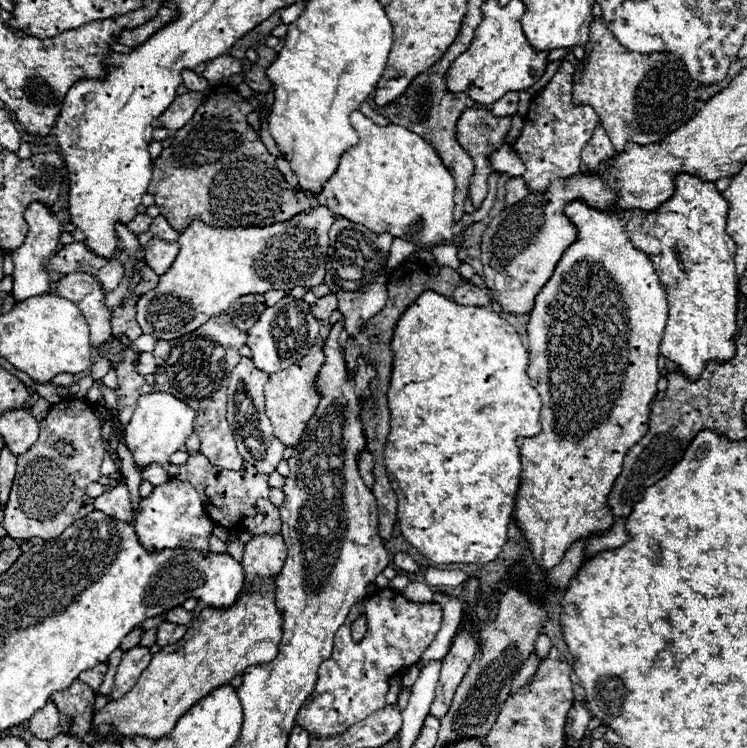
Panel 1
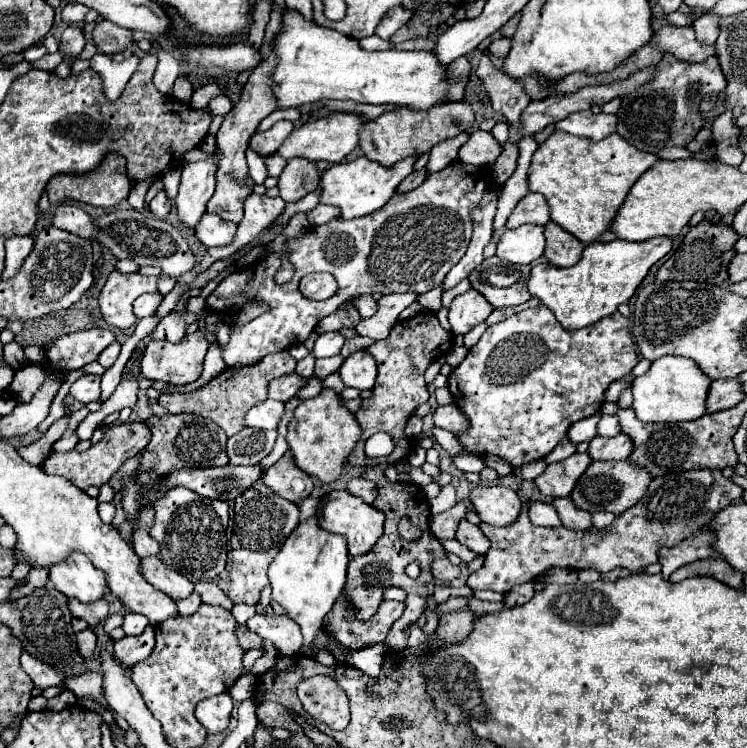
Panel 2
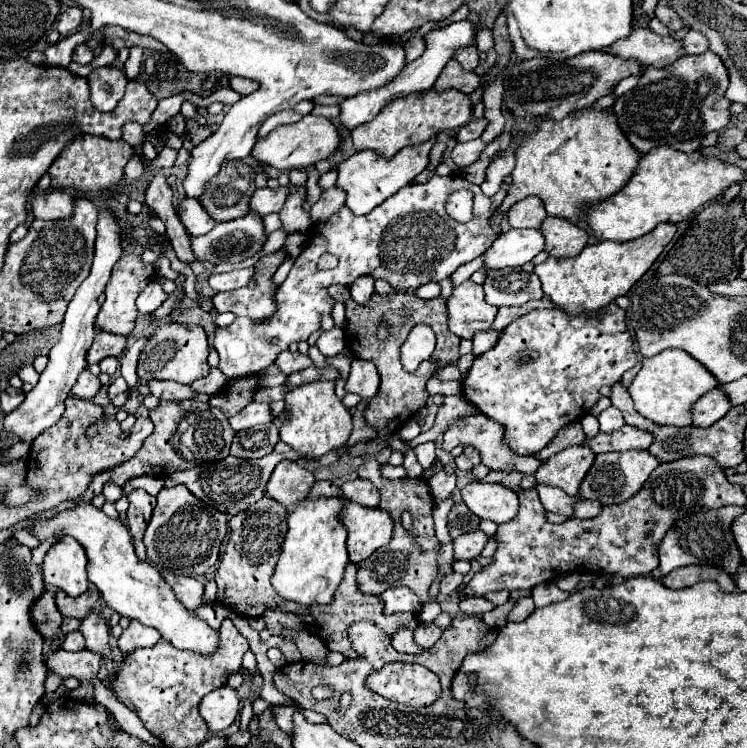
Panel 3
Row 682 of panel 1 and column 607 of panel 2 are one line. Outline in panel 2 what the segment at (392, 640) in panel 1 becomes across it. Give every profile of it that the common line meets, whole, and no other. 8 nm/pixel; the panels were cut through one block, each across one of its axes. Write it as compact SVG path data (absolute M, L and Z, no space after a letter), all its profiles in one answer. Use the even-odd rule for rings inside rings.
M546 306L522 310L504 322L490 326L464 362L450 374L448 390L452 392L456 406L470 420L470 430L456 436L468 452L496 454L506 458L512 466L540 460L554 450L574 422L596 414L604 404L606 388L630 374L636 364L638 356L628 332L628 318L620 312L586 328L566 330Z

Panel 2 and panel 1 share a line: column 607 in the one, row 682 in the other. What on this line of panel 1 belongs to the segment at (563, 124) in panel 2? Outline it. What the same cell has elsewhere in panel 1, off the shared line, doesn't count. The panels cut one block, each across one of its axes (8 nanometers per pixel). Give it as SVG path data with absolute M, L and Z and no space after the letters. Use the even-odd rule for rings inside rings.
M138 644L138 646L126 650L122 656L122 662L118 664L110 698L120 698L126 692L130 692L136 686L142 672L148 668L150 660L152 660L152 652L148 646Z

